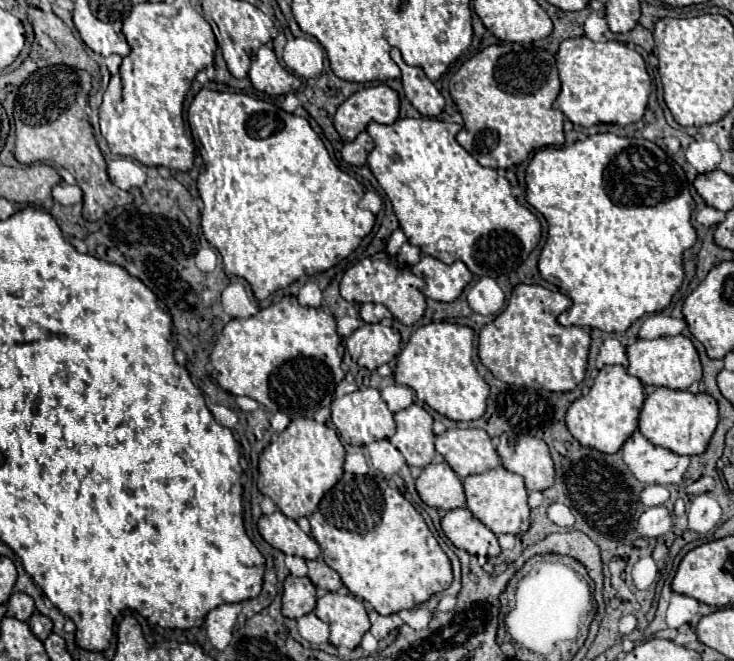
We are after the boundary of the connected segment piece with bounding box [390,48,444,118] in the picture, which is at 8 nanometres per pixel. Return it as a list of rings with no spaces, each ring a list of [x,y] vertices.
[[[392,48],[392,60],[400,66],[402,70],[402,86],[404,86],[404,94],[410,100],[410,104],[422,114],[422,116],[438,116],[444,108],[444,96],[436,90],[436,86],[424,76],[424,72],[420,68],[408,66],[398,48]]]

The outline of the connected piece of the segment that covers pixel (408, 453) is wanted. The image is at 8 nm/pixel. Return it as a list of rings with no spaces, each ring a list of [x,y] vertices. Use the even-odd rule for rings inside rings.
[[[408,406],[394,414],[396,434],[390,442],[404,454],[408,466],[428,466],[434,456],[434,432],[432,416],[422,406]]]

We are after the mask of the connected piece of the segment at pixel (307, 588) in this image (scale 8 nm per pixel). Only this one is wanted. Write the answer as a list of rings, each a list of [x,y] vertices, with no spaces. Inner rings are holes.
[[[288,576],[284,580],[282,594],[282,614],[286,618],[298,620],[300,616],[312,612],[316,606],[316,588],[308,578]]]

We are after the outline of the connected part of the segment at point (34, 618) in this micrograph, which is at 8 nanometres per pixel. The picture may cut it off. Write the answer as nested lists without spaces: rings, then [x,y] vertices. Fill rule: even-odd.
[[[34,612],[28,620],[28,626],[32,630],[32,634],[38,638],[38,640],[46,640],[48,634],[52,632],[52,620],[40,612]]]

